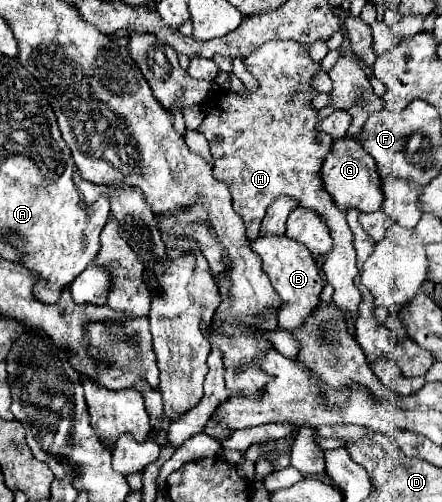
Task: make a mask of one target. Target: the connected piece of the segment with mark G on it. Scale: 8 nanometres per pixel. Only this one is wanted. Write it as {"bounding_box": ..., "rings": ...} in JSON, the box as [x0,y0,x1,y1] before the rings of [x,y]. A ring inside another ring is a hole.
{"bounding_box":[321,139,381,213],"rings":[[[339,139],[333,143],[331,153],[327,155],[323,167],[321,167],[321,179],[327,187],[327,193],[335,201],[335,205],[341,211],[347,209],[359,209],[361,213],[373,213],[381,209],[381,179],[377,173],[377,165],[369,153],[363,151],[357,139]]]}

